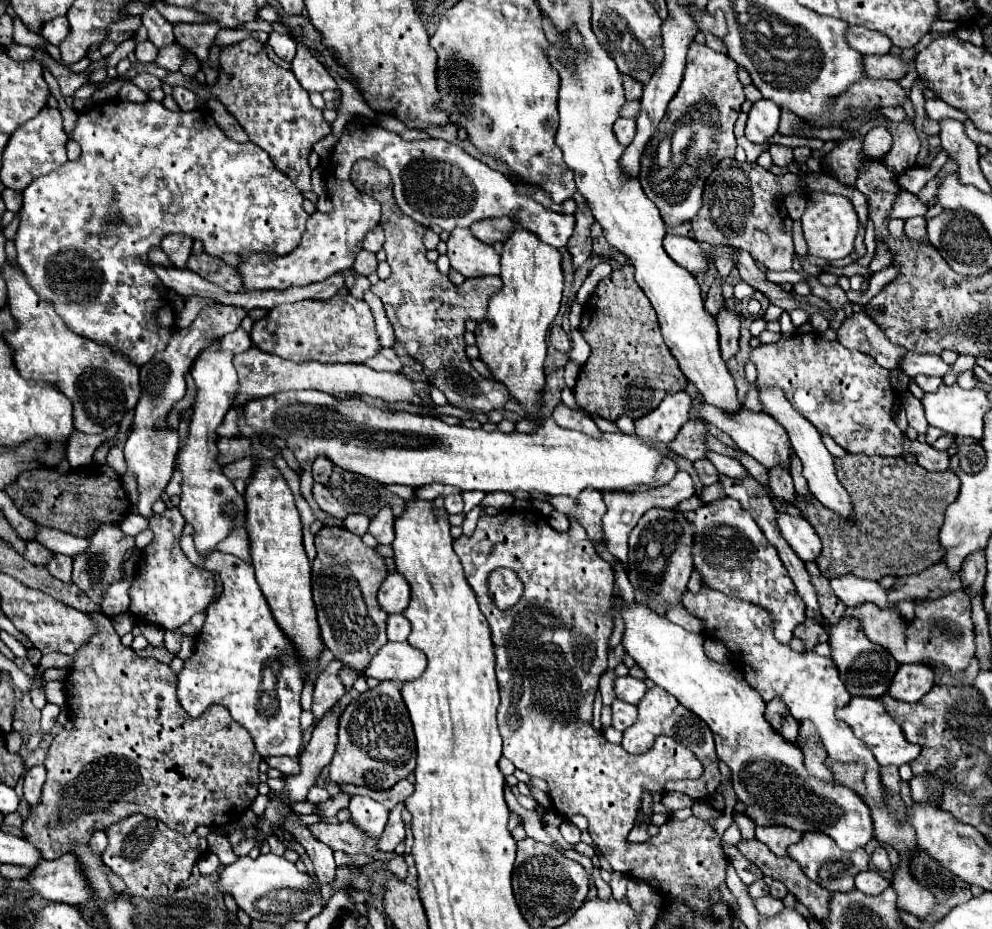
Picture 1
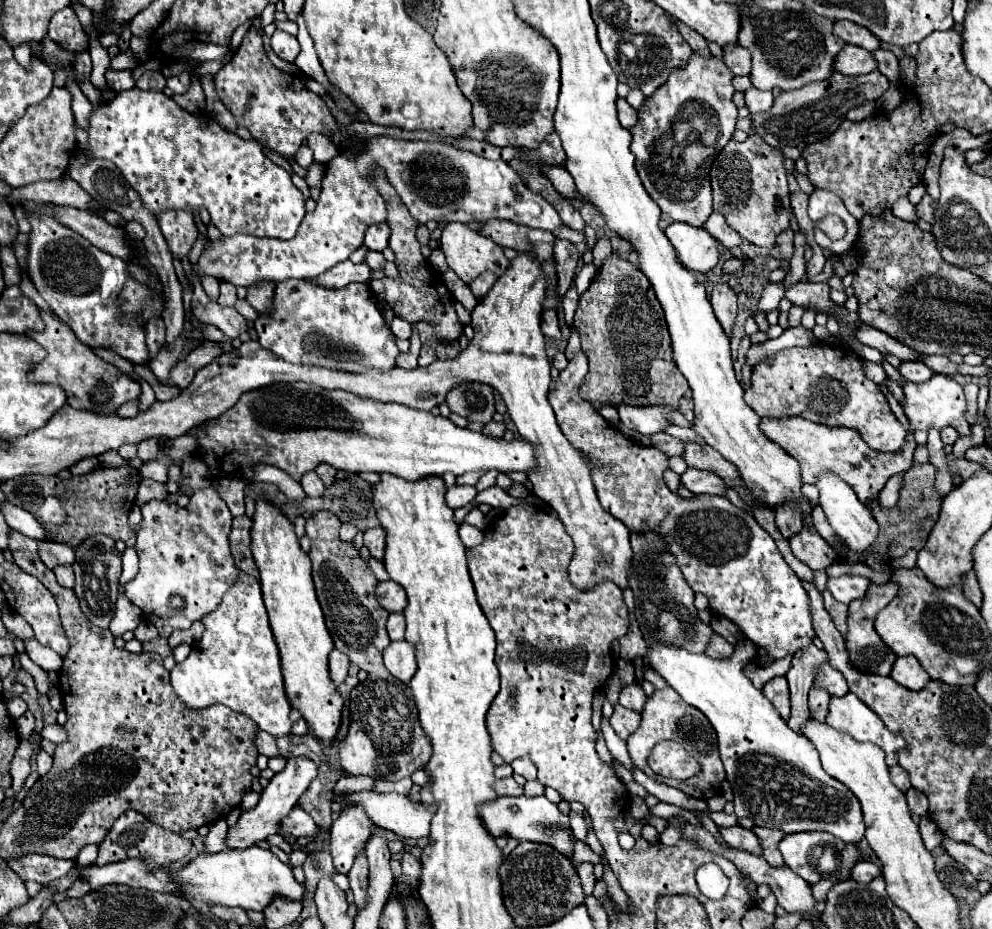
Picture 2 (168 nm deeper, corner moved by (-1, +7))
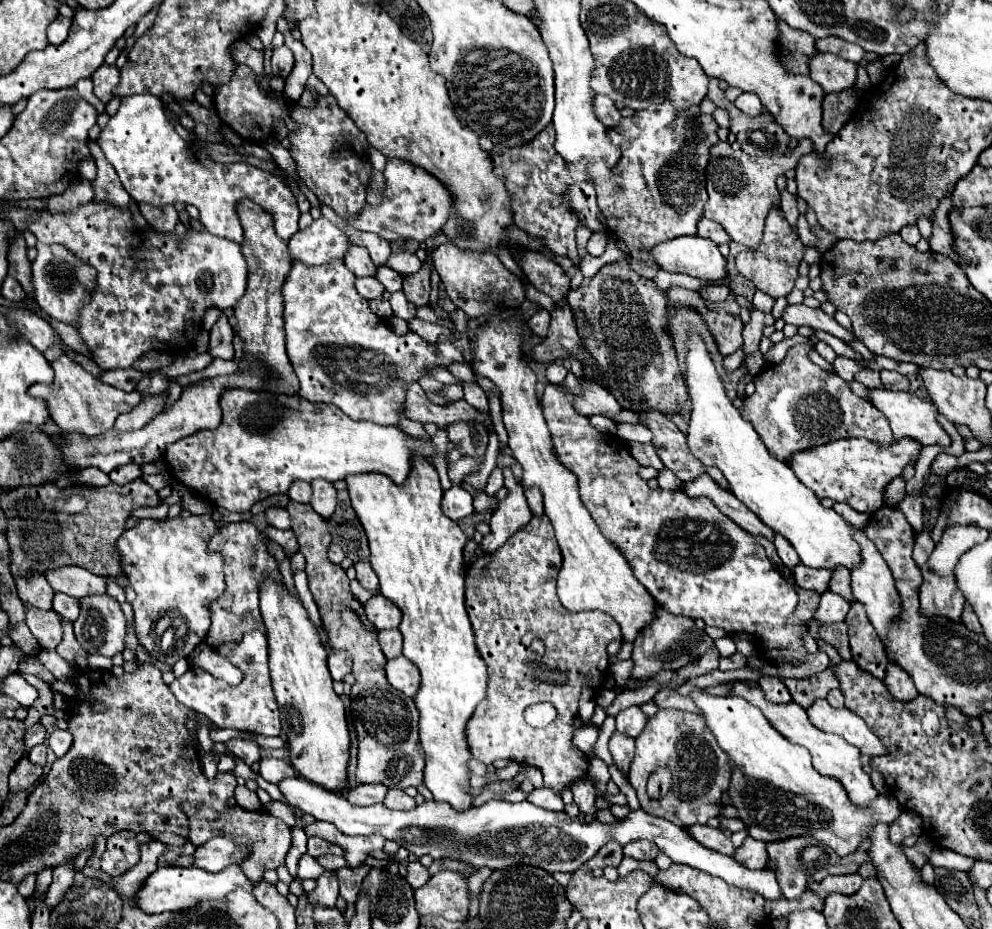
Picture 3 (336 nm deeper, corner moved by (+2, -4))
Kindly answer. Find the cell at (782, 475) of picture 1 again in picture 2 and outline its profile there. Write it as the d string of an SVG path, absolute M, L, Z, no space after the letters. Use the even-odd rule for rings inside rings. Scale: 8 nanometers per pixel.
M788 506L776 508L776 524L786 540L790 540L794 534L798 534L804 528L802 516L796 512L796 508L788 508Z

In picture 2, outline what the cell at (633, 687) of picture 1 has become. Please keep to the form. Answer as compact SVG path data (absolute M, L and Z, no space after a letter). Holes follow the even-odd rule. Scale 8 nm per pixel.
M630 684L630 686L624 686L622 692L620 692L620 704L628 710L634 710L634 712L642 712L644 704L646 704L646 694L644 690L638 686L638 684Z

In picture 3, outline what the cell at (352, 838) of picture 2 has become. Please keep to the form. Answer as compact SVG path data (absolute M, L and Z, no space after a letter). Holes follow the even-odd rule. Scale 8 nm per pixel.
M325 871L319 879L317 879L317 889L309 893L309 901L311 905L325 905L325 907L333 907L335 899L339 897L339 879L335 871Z

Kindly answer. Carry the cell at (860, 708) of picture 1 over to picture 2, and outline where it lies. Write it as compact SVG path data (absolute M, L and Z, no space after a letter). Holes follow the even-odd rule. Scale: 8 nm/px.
M852 692L842 698L830 698L830 712L826 716L826 724L832 728L850 734L854 740L870 740L872 744L880 746L886 754L886 764L896 766L896 752L904 748L904 738L892 736L882 724L880 718L868 710L864 702Z

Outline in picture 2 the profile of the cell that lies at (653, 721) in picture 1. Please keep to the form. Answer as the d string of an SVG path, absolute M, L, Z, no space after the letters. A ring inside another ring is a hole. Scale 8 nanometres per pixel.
M672 688L654 690L654 694L646 700L646 706L644 706L644 712L642 712L642 722L640 722L638 730L628 738L628 752L630 752L630 758L632 758L634 766L638 766L642 772L648 774L648 762L646 762L648 754L652 752L652 748L660 740L674 740L674 742L678 742L700 764L700 772L694 774L688 780L668 780L668 778L656 776L658 782L668 784L672 788L678 788L686 796L702 798L702 800L708 800L708 798L720 794L720 788L722 788L722 782L724 782L726 774L724 774L722 760L718 756L716 732L714 732L712 724L708 722L708 718L698 708L686 704L680 698L680 694L676 694Z

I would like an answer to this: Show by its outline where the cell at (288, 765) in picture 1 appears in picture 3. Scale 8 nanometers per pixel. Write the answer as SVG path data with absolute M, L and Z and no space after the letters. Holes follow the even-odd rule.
M231 739L231 741L227 741L225 745L229 747L229 751L231 751L235 757L239 757L241 761L245 761L247 765L253 765L255 761L261 759L261 755L259 755L259 745L255 745L255 743L241 741L241 739Z

